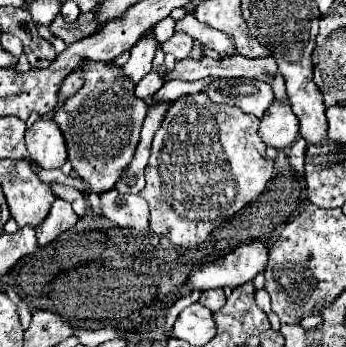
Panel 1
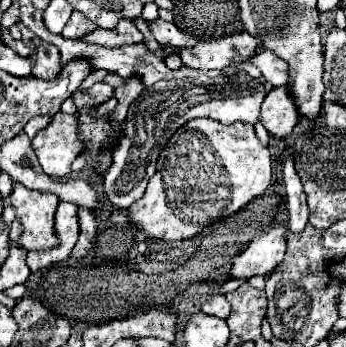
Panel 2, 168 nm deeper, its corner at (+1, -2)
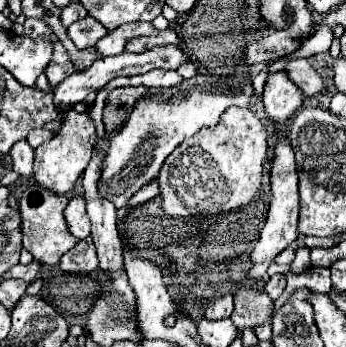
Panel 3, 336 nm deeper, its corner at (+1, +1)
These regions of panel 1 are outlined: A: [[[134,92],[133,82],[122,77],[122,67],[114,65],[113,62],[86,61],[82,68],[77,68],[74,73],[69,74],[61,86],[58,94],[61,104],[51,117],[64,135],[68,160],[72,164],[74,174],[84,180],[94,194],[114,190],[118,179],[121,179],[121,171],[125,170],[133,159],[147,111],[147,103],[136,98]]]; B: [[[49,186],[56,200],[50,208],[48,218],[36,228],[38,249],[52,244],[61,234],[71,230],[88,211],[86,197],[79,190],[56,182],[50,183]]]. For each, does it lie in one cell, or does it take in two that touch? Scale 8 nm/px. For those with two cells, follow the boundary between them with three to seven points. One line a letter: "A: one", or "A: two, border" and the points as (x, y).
A: two, border (82, 68), (83, 83), (81, 87), (61, 102)
B: two, border (56, 198), (61, 197), (64, 199), (80, 218)

